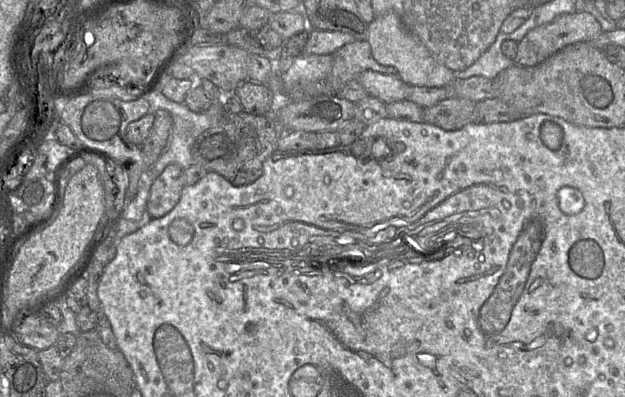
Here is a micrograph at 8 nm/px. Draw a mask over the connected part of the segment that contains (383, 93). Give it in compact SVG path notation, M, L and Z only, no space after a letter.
M371 70L361 73L357 81L365 88L369 96L385 104L406 100L409 87L398 75L385 75Z

